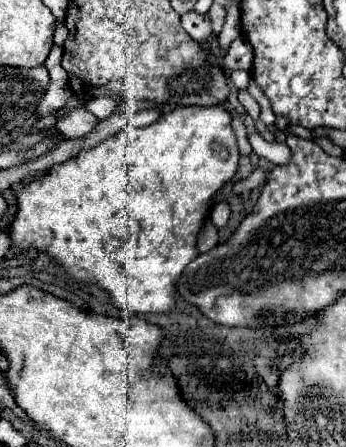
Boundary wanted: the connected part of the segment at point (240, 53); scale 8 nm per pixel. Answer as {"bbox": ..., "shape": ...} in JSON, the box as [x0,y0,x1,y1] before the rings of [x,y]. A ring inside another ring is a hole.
{"bbox":[225,35,253,71],"shape":[[[241,35],[231,43],[229,53],[225,55],[225,67],[229,69],[245,69],[249,71],[253,65],[253,47],[249,45],[249,41]]]}

